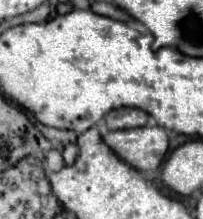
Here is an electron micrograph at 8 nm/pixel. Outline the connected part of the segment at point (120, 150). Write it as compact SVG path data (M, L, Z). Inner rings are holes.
M142 126L142 128L106 132L104 144L138 172L150 172L158 170L168 150L168 136L160 126L154 128Z

